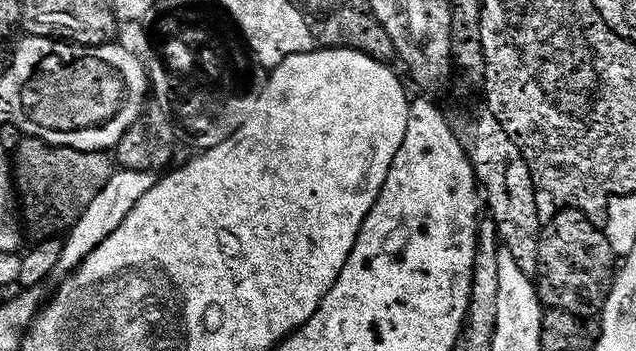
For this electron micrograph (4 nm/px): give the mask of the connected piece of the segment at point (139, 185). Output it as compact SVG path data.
M120 169L115 173L109 180L109 184L105 184L105 188L101 188L97 200L93 200L93 204L89 204L89 208L81 216L81 220L77 220L75 227L66 235L65 241L63 242L61 260L57 264L54 277L63 280L74 274L75 269L102 242L109 240L109 236L113 236L113 232L117 232L117 228L121 228L125 216L129 216L129 212L133 212L137 200L141 200L141 196L145 196L145 192L153 189L156 181L156 175L150 174L149 172L133 172L132 170Z

